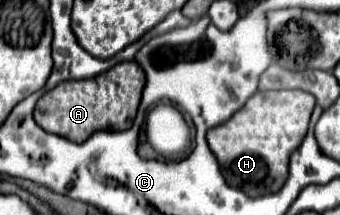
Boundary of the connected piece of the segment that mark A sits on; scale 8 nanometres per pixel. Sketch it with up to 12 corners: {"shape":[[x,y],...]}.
{"shape":[[116,63],[62,81],[38,99],[44,131],[84,143],[98,129],[128,129],[144,71]]}

